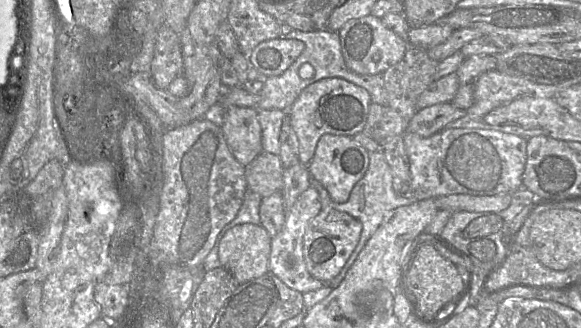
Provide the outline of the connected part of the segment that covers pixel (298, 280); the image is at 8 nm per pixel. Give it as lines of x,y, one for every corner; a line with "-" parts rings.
310,185
296,200
294,205
285,210
285,222
282,230
271,238
269,270
288,287
301,293
314,291
324,283
314,278
307,270
303,255
303,238
309,222
322,210
320,195
314,185

